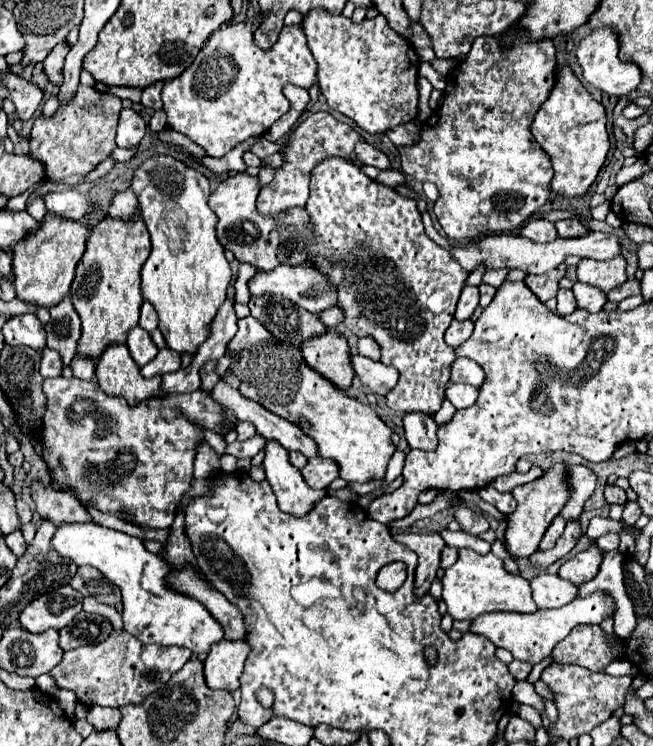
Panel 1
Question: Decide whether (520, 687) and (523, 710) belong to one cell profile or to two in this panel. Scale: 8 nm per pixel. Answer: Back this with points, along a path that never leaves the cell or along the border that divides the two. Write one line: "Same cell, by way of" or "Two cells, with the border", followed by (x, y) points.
Two cells, with the border (519, 704), (525, 704), (535, 708), (542, 717), (542, 725)

